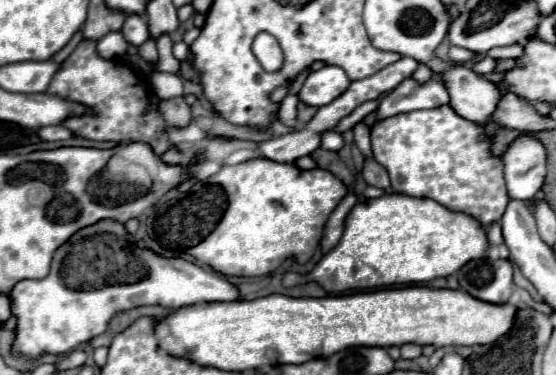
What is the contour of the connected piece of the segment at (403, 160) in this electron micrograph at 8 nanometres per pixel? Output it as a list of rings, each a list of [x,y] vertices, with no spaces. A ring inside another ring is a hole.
[[[450,106],[378,120],[372,126],[372,154],[388,170],[394,192],[434,198],[450,210],[462,210],[478,218],[484,226],[500,220],[508,204],[502,158],[490,152],[484,128],[462,120]]]

